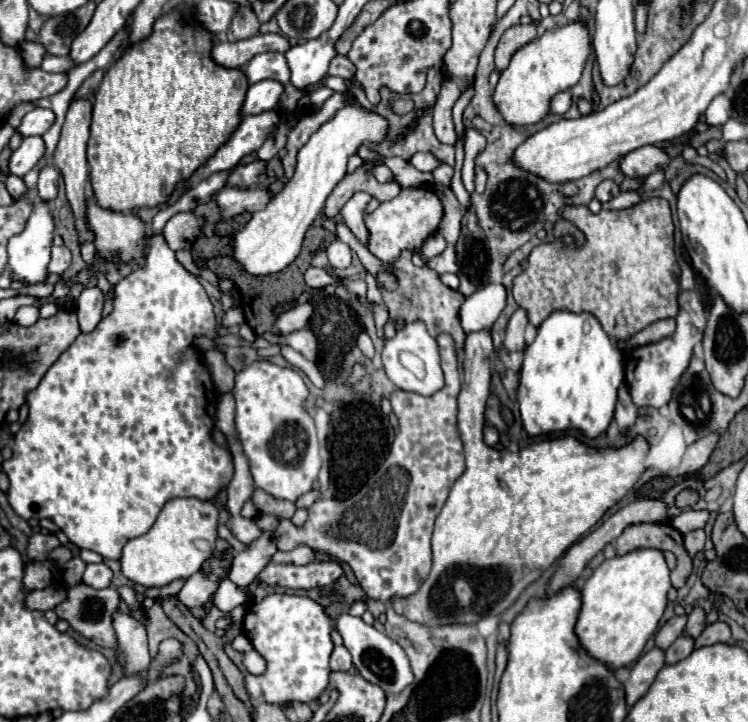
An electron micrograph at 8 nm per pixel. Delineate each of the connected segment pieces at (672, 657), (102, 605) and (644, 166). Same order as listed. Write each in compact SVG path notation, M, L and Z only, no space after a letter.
M680 636L668 650L666 650L666 664L676 664L686 658L694 650L694 638Z
M80 582L78 586L74 586L74 588L68 590L68 598L60 606L56 606L54 610L56 610L58 618L68 620L70 626L76 632L80 632L82 636L90 638L94 644L98 644L102 648L116 650L118 640L116 640L114 628L112 628L112 612L118 608L118 604L120 604L120 596L118 596L116 588L108 586L108 588L96 590L96 588L90 588L90 586L86 586L86 584Z
M644 146L638 150L632 150L628 156L624 156L620 168L626 176L642 176L646 178L650 172L654 172L658 166L666 168L670 162L668 154L656 146Z

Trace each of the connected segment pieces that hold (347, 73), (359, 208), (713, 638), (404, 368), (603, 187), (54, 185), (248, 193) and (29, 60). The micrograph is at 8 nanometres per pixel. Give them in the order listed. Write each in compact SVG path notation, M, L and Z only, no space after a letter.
M334 56L328 68L328 76L340 76L344 80L352 78L355 75L356 67L346 56Z
M356 192L342 208L340 216L342 220L348 224L348 228L356 234L356 238L360 242L366 242L368 240L368 230L364 226L364 212L366 212L366 204L372 200L370 194L366 192Z
M714 622L710 626L706 626L706 630L696 638L696 648L702 648L702 646L712 646L716 642L730 642L732 636L730 636L730 626L724 624L724 622Z
M416 320L402 326L394 338L386 340L382 350L382 362L386 376L394 382L396 388L406 392L416 392L422 396L432 396L444 386L444 372L440 366L440 350L436 338L432 338L426 330L426 324Z
M602 180L600 186L596 188L596 198L598 198L600 202L608 202L608 200L614 198L618 192L620 192L620 188L618 188L618 184L616 184L614 180Z
M48 164L46 168L40 170L40 178L38 178L38 198L44 200L44 202L54 202L56 200L56 194L58 194L58 170Z
M224 188L216 196L216 202L222 210L224 218L232 218L242 212L258 212L272 200L272 192L268 188L256 188L256 190L236 190L236 188Z
M22 42L20 44L20 54L22 54L22 60L24 60L24 66L26 68L38 68L46 50L42 44L34 44L34 42Z

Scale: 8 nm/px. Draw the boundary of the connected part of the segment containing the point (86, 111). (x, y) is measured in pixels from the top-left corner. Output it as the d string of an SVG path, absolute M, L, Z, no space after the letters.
M72 100L68 112L66 112L66 122L62 126L60 142L54 152L54 164L60 168L64 180L66 180L66 194L68 202L74 210L76 216L76 228L80 232L80 242L94 240L94 234L86 228L84 224L84 208L86 208L86 194L88 194L88 160L86 160L86 142L90 136L90 118L92 118L92 102L90 100Z

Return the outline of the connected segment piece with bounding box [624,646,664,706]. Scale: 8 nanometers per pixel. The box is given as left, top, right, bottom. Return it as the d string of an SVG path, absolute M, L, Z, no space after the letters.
M654 646L650 652L642 654L636 660L636 664L632 666L630 678L624 684L628 706L632 706L636 700L640 700L646 694L646 690L650 688L652 680L656 678L662 666L664 666L664 650L658 646Z

